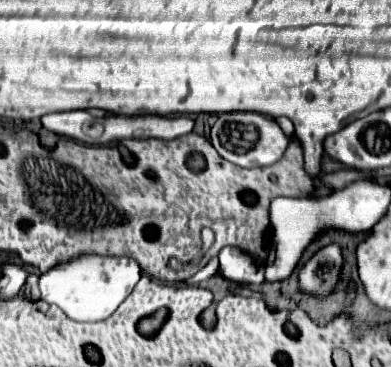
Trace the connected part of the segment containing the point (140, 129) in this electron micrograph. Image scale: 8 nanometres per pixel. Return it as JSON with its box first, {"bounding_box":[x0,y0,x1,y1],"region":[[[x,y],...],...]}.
{"bounding_box":[42,111,194,145],"region":[[[62,111],[62,113],[50,113],[42,117],[42,125],[48,131],[54,131],[58,135],[76,139],[80,143],[88,145],[108,145],[122,139],[176,139],[184,133],[190,133],[194,129],[194,119],[190,117],[162,117],[162,115],[108,115],[108,117],[92,117],[88,111]]]}

